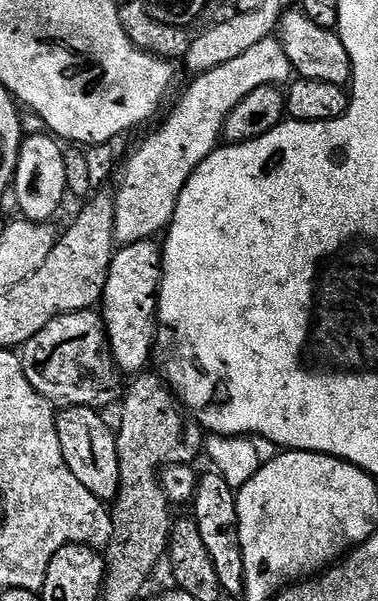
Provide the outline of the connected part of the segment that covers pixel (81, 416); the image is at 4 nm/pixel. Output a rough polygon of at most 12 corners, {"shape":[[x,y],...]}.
{"shape":[[63,408],[56,434],[84,490],[113,502],[118,437],[96,408]]}

